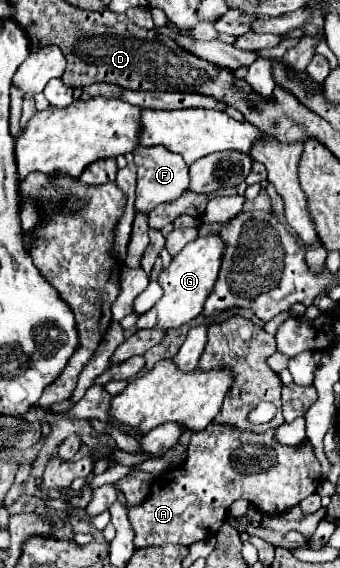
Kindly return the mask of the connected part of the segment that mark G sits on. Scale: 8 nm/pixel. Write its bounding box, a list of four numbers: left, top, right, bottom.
[135,233,225,331]

